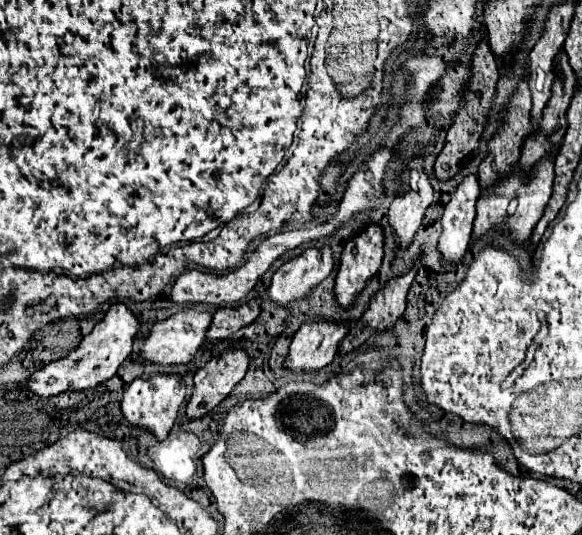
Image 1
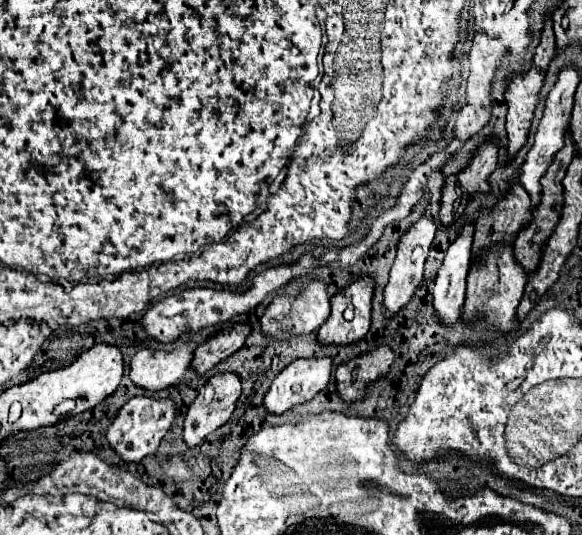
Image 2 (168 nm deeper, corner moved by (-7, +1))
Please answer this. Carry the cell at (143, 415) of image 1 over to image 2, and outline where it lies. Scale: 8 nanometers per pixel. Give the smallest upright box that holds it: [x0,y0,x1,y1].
[108,395,176,461]

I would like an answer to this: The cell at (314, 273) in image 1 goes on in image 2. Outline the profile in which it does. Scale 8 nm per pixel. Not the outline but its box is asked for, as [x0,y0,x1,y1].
[260,281,330,339]

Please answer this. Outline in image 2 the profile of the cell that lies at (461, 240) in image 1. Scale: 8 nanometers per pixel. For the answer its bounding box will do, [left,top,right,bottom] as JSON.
[434,223,474,323]

